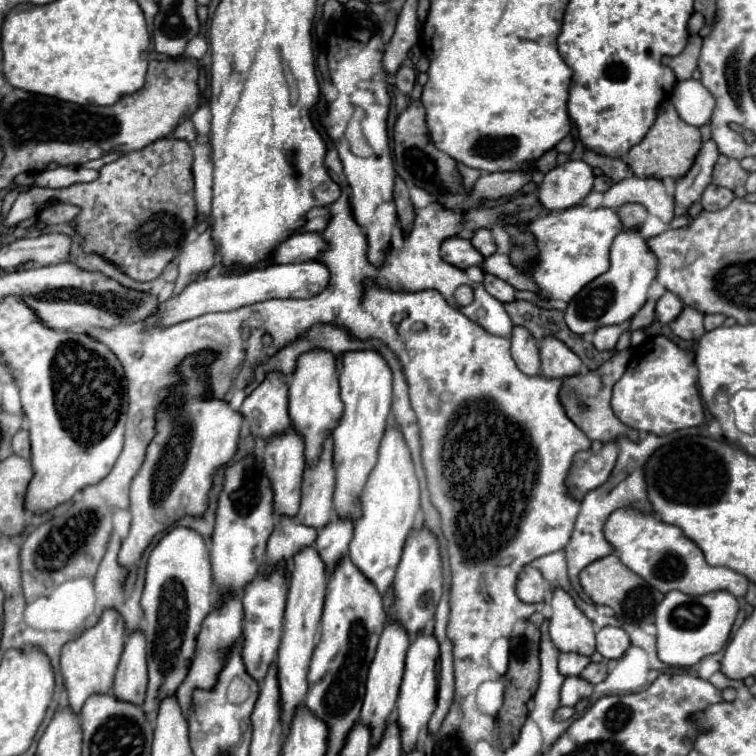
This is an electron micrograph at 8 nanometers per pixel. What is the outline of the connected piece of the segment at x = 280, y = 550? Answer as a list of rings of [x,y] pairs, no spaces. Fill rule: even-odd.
[[[279,514],[275,522],[275,530],[267,542],[267,564],[265,570],[271,572],[283,560],[289,560],[301,546],[311,546],[317,538],[317,530],[313,526],[301,524],[295,516]]]

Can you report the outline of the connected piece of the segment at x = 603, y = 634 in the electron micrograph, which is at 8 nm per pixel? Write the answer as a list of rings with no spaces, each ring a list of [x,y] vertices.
[[[605,626],[597,632],[597,652],[601,652],[603,658],[607,658],[607,660],[621,658],[629,646],[631,646],[631,642],[623,628]]]

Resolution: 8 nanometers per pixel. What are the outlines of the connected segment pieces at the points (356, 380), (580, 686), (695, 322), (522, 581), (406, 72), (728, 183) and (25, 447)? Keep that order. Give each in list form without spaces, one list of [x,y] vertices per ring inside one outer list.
[[[353,350],[341,358],[341,400],[345,404],[343,416],[333,430],[333,466],[337,474],[335,486],[335,512],[337,516],[357,520],[361,516],[359,494],[367,482],[369,472],[377,462],[377,450],[381,436],[387,428],[387,416],[391,412],[391,370],[385,358],[375,350]]]
[[[565,678],[561,688],[561,706],[575,706],[579,700],[593,694],[593,684],[577,678]]]
[[[685,306],[683,312],[679,314],[679,318],[675,322],[671,322],[671,330],[681,340],[699,342],[701,336],[705,334],[705,330],[703,330],[703,314],[689,308],[689,306]]]
[[[525,566],[521,570],[519,580],[517,580],[517,596],[523,602],[527,602],[527,604],[543,602],[547,598],[547,590],[549,590],[549,586],[537,568]]]
[[[401,66],[399,72],[395,74],[395,86],[397,86],[405,96],[409,96],[411,90],[413,90],[413,86],[415,86],[415,78],[417,78],[417,74],[415,74],[413,68]]]
[[[719,156],[715,170],[713,170],[713,184],[729,188],[729,190],[741,190],[747,182],[747,172],[741,168],[739,160]]]
[[[19,430],[13,436],[13,452],[21,458],[29,458],[29,432],[27,430]]]

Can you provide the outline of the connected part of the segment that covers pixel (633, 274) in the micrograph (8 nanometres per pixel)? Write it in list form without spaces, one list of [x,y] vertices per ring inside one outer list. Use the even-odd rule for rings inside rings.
[[[623,230],[611,246],[611,268],[589,282],[585,290],[575,296],[565,310],[565,322],[577,336],[591,336],[603,326],[623,324],[637,314],[647,302],[647,290],[655,278],[657,258],[647,248],[645,240],[635,230]]]

